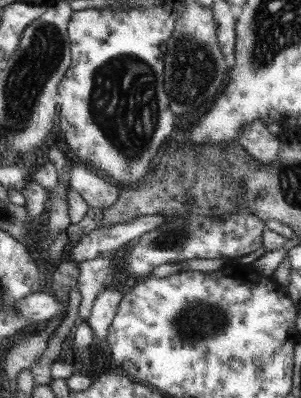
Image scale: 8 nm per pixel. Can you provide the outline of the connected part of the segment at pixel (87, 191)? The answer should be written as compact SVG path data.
M74 161L70 169L70 187L88 203L88 207L110 207L118 199L121 188L109 181L102 172L95 171L84 162Z

